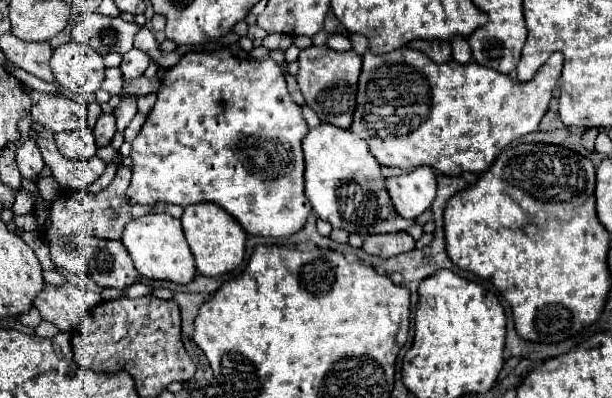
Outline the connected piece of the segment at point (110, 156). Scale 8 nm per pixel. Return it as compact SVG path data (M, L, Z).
M107 146L107 148L99 148L97 150L97 156L101 158L101 160L105 160L107 164L111 164L111 162L117 162L117 164L121 164L121 152L119 150L115 150L113 146Z

